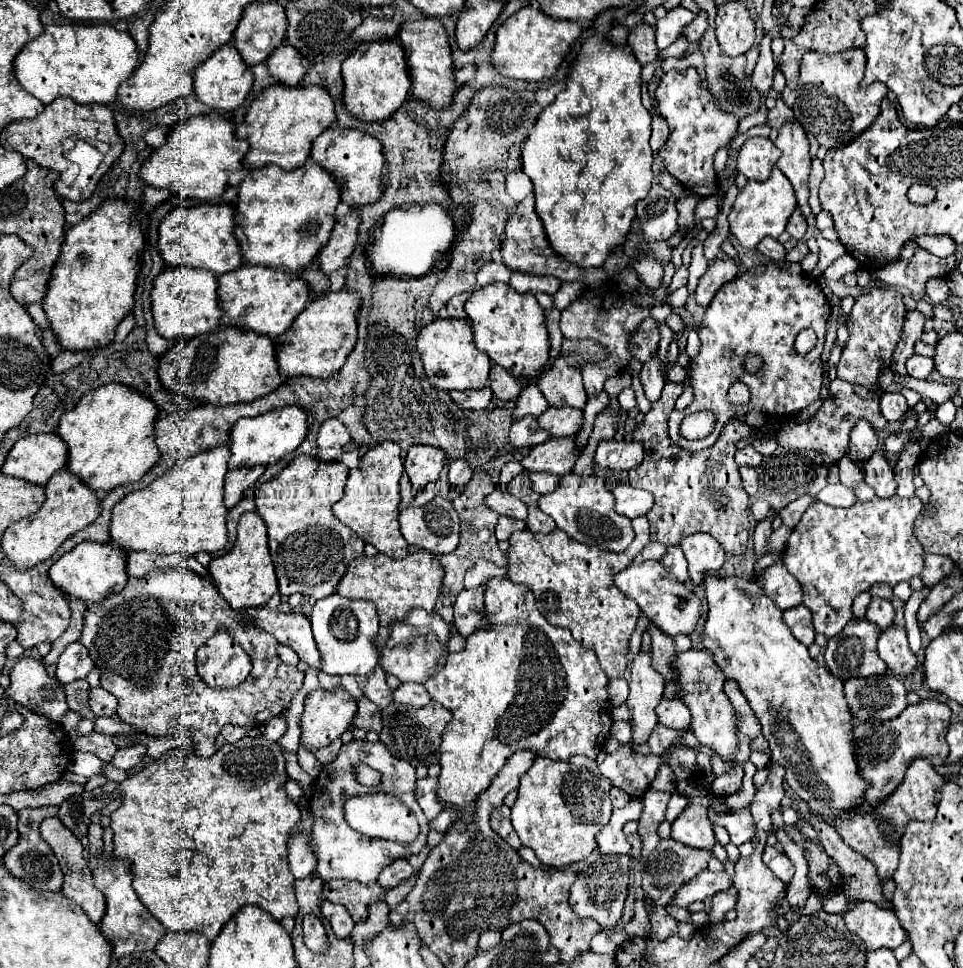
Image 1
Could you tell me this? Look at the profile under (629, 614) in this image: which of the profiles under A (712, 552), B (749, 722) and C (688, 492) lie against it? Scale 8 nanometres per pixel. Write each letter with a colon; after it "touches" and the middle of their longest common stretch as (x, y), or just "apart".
A: apart
B: apart
C: touches (649, 527)

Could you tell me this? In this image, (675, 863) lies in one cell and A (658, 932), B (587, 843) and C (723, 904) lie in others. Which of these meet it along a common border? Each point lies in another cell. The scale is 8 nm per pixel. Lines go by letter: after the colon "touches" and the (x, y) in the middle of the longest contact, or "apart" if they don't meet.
A: touches (656, 906)
B: apart
C: apart

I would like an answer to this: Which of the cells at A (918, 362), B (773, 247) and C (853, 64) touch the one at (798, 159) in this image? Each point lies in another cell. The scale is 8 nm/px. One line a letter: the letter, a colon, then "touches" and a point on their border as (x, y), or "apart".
A: apart
B: apart
C: touches (800, 124)

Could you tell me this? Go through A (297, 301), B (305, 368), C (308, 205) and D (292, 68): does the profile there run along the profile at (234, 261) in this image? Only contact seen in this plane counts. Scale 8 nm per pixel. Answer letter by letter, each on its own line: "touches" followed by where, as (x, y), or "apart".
A: touches (230, 271)
B: apart
C: touches (234, 234)
D: apart

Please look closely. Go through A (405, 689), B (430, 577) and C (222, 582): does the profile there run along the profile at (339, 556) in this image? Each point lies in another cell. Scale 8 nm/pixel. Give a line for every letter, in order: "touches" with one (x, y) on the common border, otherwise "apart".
A: apart
B: touches (345, 571)
C: touches (269, 549)

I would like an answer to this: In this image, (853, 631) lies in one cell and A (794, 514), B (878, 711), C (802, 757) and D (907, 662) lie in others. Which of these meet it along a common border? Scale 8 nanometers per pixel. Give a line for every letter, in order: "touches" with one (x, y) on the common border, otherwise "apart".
A: apart
B: touches (866, 677)
C: touches (833, 674)
D: touches (878, 653)

